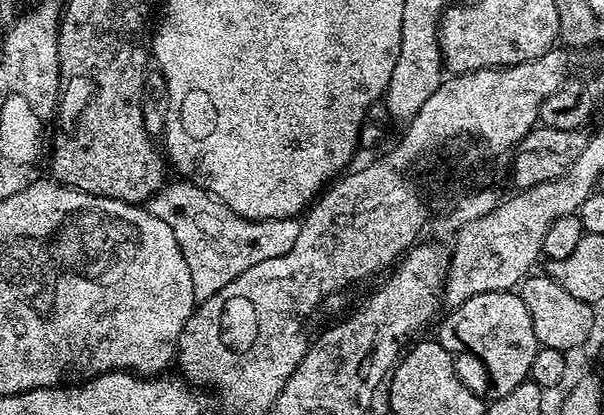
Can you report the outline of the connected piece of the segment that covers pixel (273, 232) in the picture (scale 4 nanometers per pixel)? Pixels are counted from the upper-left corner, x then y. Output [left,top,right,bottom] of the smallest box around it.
[146,178,300,301]

